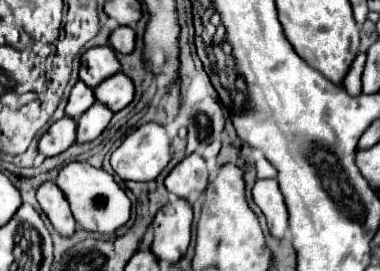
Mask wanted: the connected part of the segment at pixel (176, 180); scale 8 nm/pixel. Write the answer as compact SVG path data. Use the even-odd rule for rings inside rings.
M193 153L187 155L165 179L165 187L171 195L191 199L191 193L203 193L207 189L207 167L205 161Z

